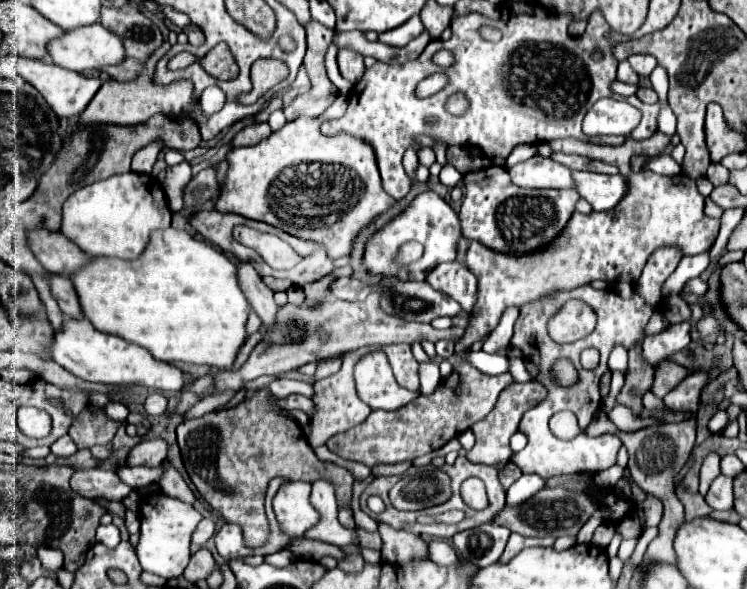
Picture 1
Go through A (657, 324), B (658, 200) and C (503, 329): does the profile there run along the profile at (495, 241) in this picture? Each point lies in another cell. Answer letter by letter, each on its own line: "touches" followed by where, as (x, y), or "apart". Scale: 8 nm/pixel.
A: apart
B: touches (530, 254)
C: apart

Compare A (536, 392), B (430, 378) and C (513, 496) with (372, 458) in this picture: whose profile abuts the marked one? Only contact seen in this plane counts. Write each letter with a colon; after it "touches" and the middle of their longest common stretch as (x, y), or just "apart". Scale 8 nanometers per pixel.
A: touches (493, 406)
B: touches (433, 391)
C: apart

